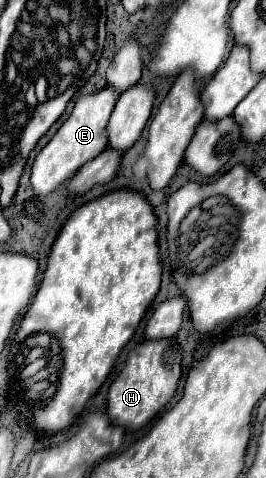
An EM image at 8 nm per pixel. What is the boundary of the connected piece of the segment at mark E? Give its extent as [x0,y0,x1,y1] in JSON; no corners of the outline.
[31,87,119,195]

